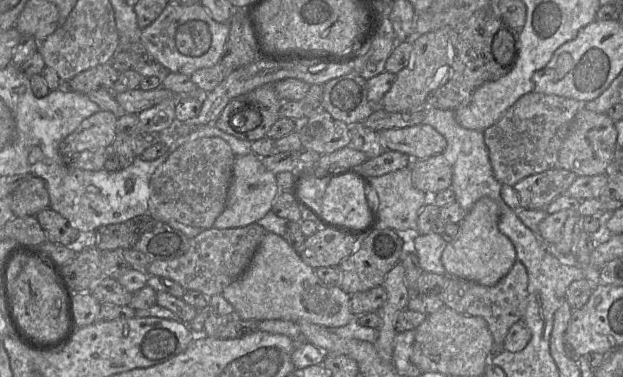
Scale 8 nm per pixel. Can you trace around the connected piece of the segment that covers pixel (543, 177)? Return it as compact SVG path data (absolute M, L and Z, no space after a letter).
M561 167L525 177L513 187L518 193L520 208L546 209L557 197L566 193L577 175Z

